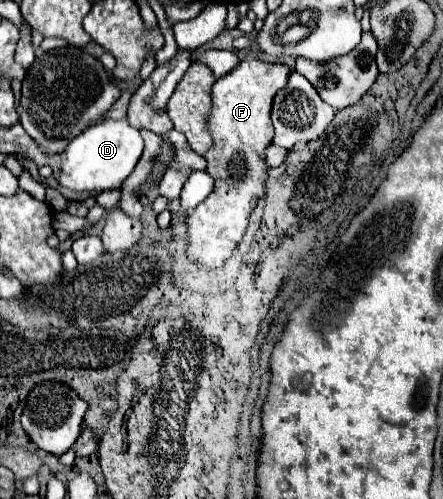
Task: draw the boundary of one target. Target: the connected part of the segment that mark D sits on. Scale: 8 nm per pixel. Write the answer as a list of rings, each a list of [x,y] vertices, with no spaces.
[[[105,119],[97,125],[87,127],[77,139],[69,143],[63,151],[61,163],[61,177],[57,179],[63,187],[73,191],[105,191],[121,187],[121,183],[131,175],[139,157],[143,153],[143,137],[139,129],[133,129],[123,119]]]

